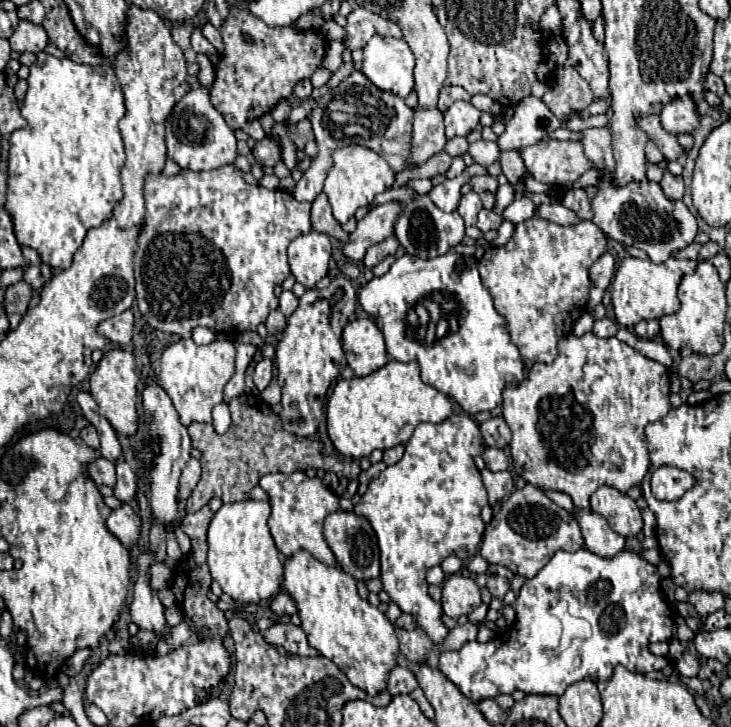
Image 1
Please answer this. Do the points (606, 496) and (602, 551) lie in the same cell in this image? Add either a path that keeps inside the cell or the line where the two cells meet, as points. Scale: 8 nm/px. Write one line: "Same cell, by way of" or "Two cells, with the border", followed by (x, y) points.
Two cells, with the border (589, 511), (605, 517), (611, 529), (628, 540)

